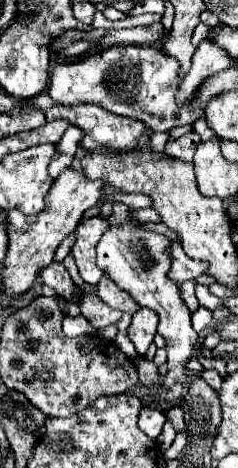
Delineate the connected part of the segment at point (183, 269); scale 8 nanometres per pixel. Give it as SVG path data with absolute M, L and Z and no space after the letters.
M171 240L171 260L173 262L171 262L171 270L167 278L171 278L177 284L185 280L195 280L203 272L207 272L207 264L183 264L183 250L175 240Z

